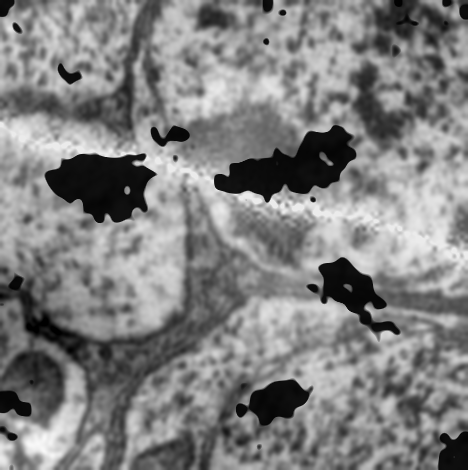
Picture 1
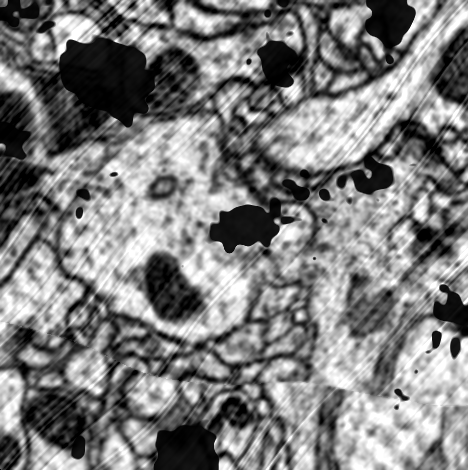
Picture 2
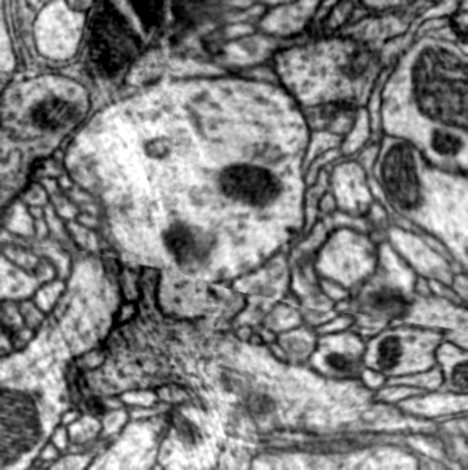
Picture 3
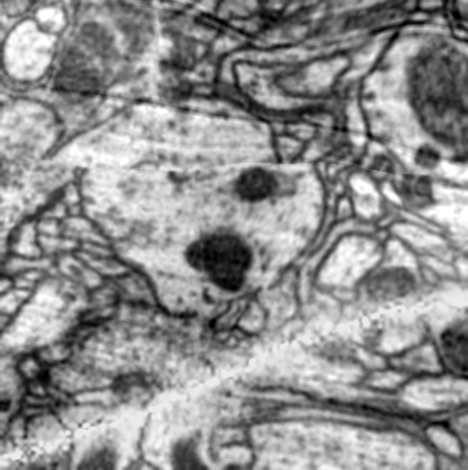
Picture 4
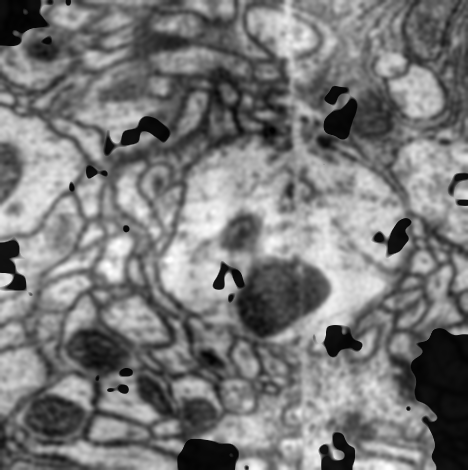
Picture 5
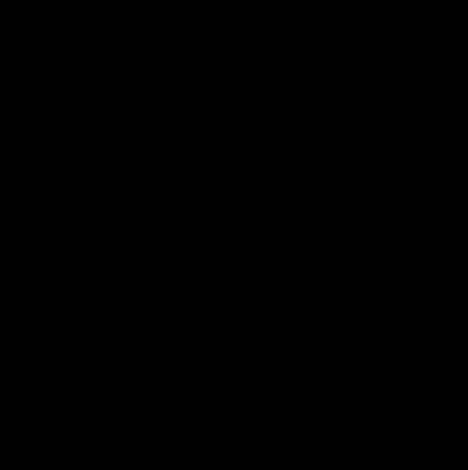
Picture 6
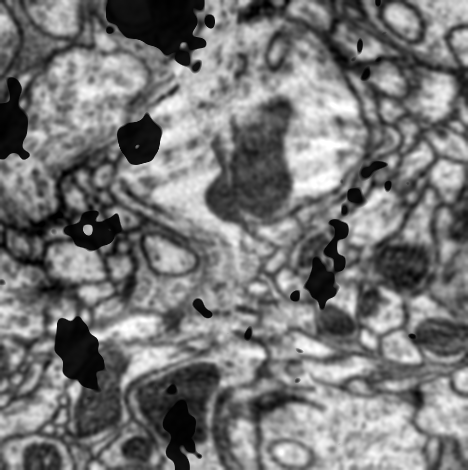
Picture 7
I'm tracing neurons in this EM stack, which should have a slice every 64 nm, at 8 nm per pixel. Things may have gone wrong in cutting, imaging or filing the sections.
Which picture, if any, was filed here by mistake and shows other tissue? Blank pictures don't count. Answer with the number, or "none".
1

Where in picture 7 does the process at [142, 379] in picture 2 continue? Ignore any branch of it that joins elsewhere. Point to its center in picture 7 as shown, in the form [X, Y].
[381, 213]

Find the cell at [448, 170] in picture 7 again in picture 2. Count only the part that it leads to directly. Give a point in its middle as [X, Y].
[118, 458]

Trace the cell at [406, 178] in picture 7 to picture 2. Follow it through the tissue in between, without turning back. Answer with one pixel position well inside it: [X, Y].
[86, 371]

